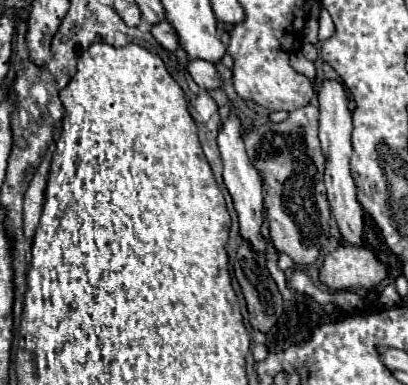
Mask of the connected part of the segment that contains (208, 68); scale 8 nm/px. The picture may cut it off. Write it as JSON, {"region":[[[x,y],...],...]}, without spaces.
{"region":[[[200,58],[188,60],[186,70],[190,72],[190,76],[194,78],[194,82],[196,82],[200,88],[214,90],[214,88],[220,88],[220,86],[222,86],[220,74],[216,72],[214,64],[210,64],[210,62],[206,62],[206,60],[200,60]]]}

